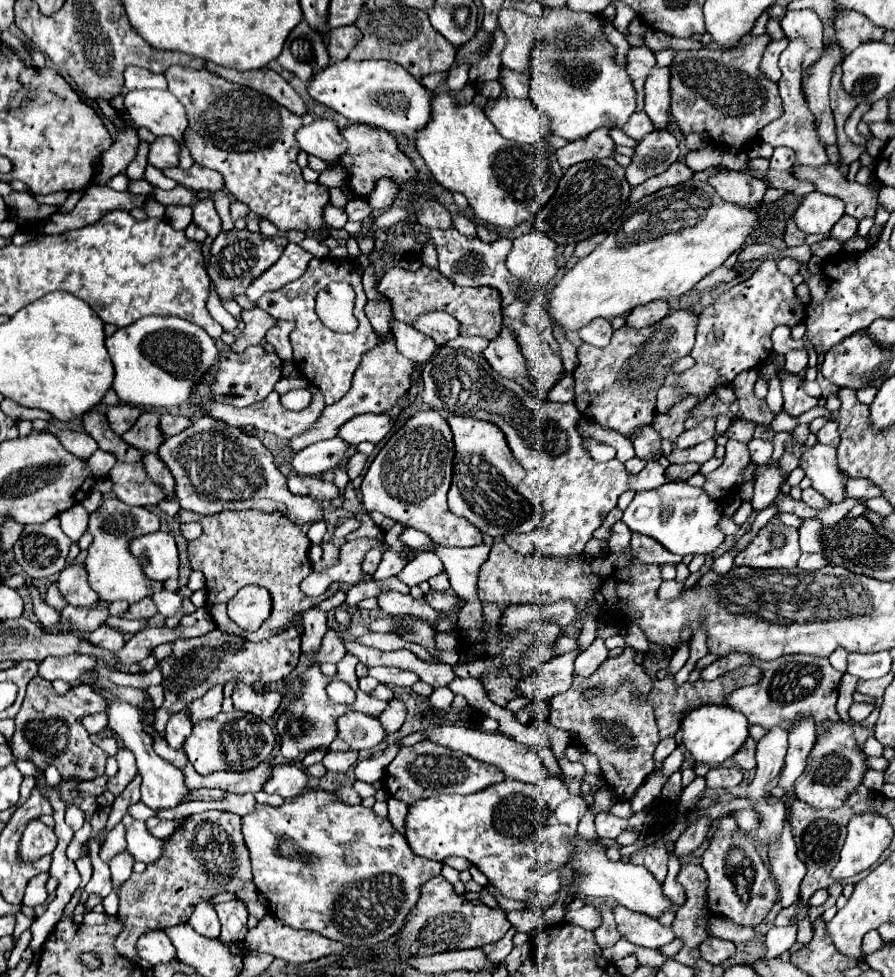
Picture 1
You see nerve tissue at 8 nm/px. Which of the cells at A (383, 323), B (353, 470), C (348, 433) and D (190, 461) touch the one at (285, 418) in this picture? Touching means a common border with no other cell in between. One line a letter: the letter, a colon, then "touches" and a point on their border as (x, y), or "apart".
A: touches (312, 426)
B: apart
C: apart
D: touches (223, 421)

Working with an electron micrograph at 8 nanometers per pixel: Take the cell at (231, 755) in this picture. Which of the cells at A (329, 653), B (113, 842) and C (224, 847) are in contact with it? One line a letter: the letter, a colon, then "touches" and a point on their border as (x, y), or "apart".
A: apart
B: apart
C: apart

